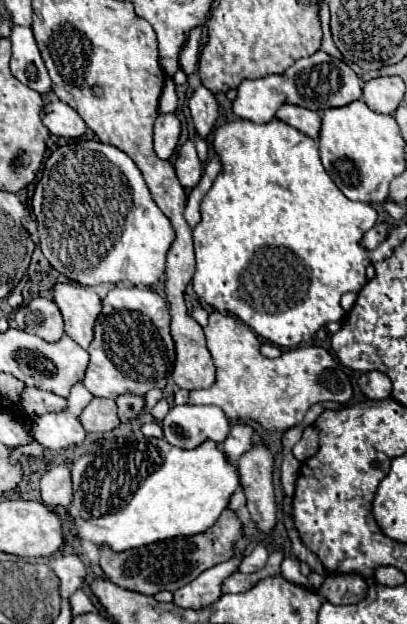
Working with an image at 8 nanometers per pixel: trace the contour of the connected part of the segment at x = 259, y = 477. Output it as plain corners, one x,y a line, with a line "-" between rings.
253,445
237,463
241,487
247,495
247,509
261,533
271,533
275,527
275,497
271,485
273,455
265,445

